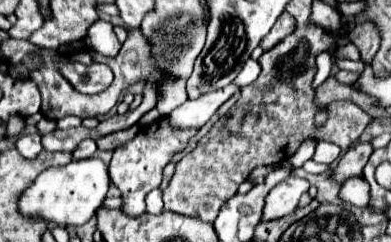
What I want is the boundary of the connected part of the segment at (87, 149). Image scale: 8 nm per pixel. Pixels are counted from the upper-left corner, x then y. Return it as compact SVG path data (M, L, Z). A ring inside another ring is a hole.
M87 138L87 140L83 140L83 142L73 150L73 158L77 158L77 160L81 160L81 158L91 158L91 156L95 154L95 150L97 150L97 146L93 144L91 138Z

